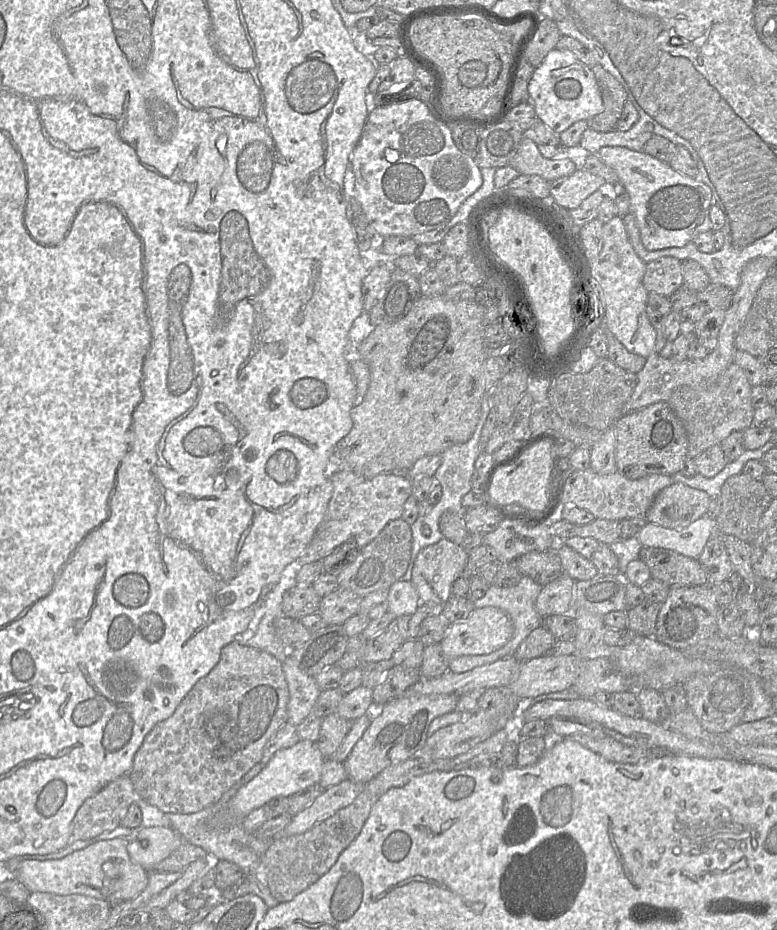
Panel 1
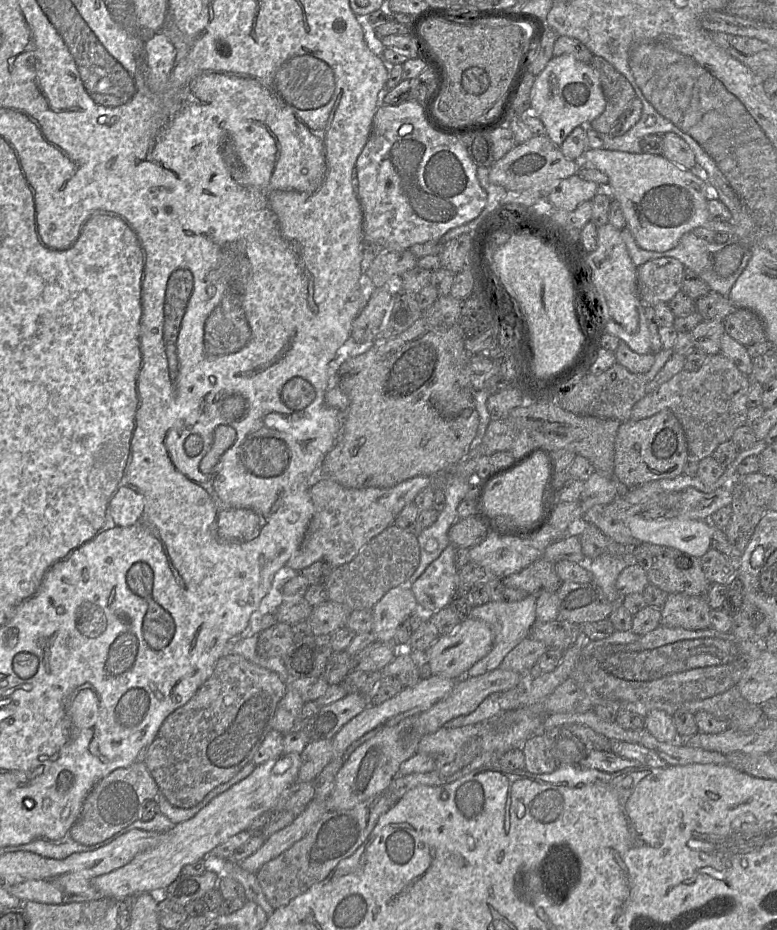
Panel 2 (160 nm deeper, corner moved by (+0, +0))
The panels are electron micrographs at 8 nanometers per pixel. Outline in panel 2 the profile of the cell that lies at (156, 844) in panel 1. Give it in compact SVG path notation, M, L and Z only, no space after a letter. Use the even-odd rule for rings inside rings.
M298 753L282 754L256 766L248 777L215 797L193 818L163 832L156 847L139 853L130 863L115 871L93 878L91 885L104 899L114 900L164 891L181 875L184 866L204 859L230 837L248 830L261 814L273 812L282 793L297 781L300 766L301 754Z

